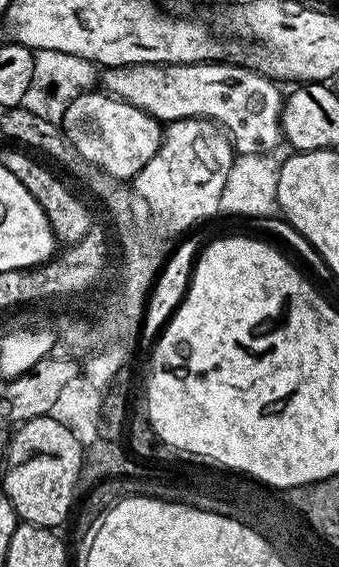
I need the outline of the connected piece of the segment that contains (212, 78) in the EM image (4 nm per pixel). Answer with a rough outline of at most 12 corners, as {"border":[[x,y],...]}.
{"border":[[133,63],[109,94],[209,119],[238,155],[283,142],[284,91],[236,63]]}

